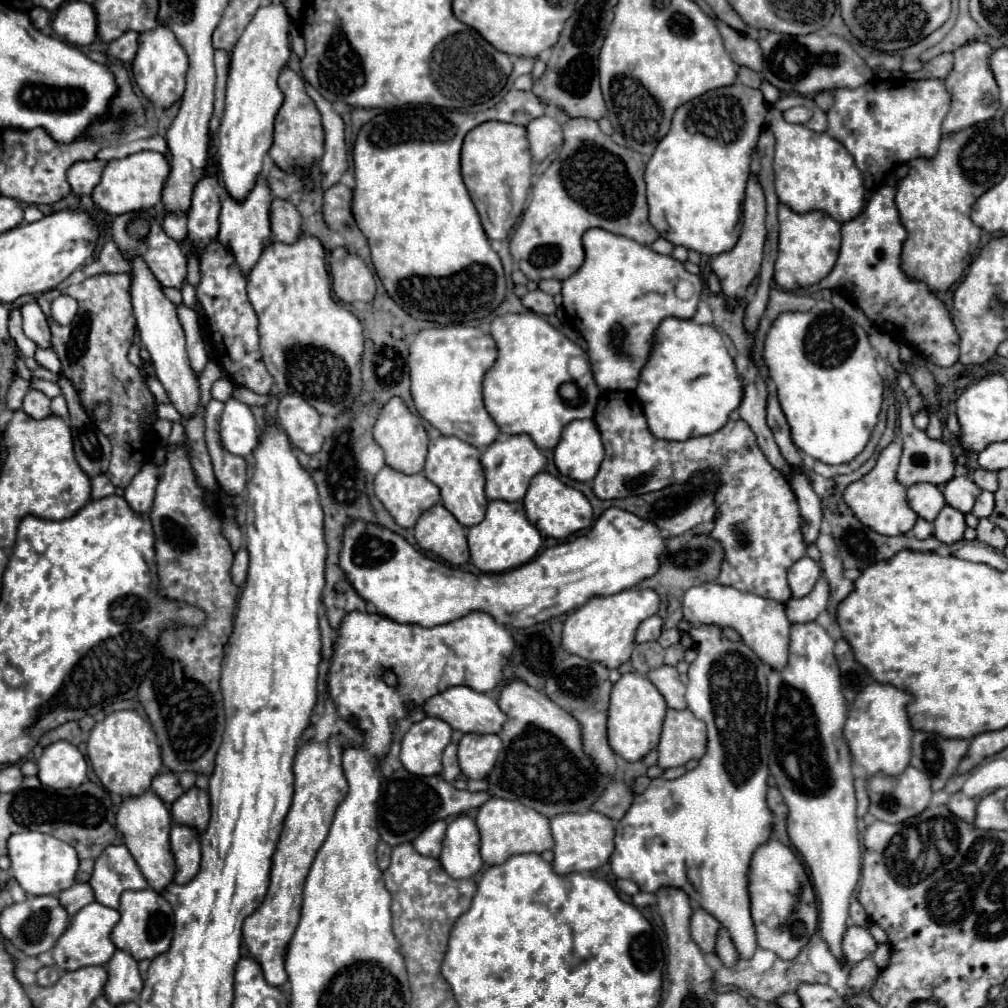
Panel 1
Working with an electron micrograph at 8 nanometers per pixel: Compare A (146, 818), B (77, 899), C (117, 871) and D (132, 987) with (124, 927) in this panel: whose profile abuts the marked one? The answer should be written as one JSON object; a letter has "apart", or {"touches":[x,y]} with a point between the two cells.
{"A":{"touches":[154,890]},"B":"apart","C":{"touches":[131,890]},"D":{"touches":[129,954]}}

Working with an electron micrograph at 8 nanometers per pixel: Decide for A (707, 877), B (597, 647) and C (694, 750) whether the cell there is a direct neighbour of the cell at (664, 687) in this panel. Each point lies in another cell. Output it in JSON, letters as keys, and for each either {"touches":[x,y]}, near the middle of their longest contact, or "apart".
{"A":{"touches":[685,694]},"B":"apart","C":{"touches":[677,709]}}

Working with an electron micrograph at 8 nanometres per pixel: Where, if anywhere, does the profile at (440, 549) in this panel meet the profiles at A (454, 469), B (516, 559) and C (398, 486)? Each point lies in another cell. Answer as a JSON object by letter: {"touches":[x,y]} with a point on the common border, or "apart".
{"A":{"touches":[453,515]},"B":{"touches":[467,545]},"C":{"touches":[424,512]}}

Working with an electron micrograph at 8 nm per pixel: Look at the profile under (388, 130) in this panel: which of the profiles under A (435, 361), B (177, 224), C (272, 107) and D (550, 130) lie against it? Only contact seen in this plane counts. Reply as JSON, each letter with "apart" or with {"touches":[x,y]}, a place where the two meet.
{"A":{"touches":[455,323]},"B":"apart","C":"apart","D":{"touches":[535,118]}}

